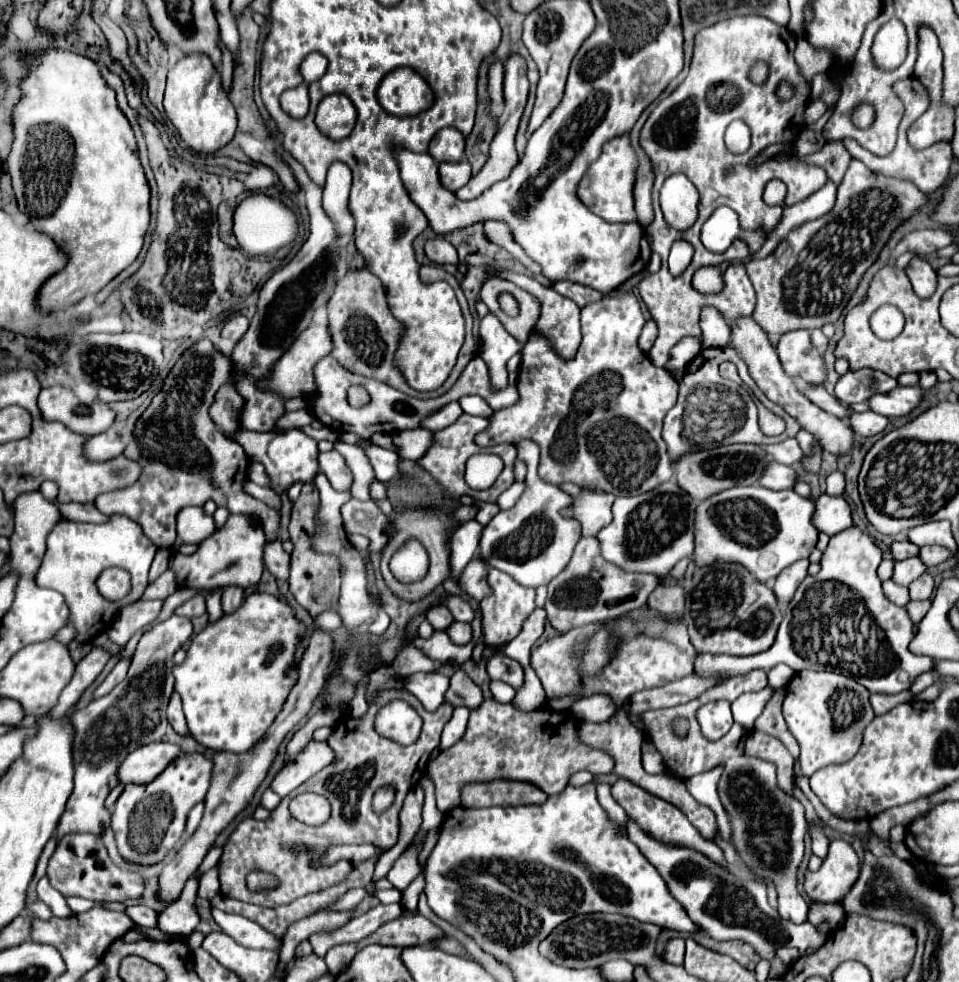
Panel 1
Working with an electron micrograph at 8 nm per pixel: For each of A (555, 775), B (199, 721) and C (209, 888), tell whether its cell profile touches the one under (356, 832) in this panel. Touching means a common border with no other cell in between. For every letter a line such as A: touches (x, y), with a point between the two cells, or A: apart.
A: touches (427, 765)
B: apart
C: touches (218, 873)

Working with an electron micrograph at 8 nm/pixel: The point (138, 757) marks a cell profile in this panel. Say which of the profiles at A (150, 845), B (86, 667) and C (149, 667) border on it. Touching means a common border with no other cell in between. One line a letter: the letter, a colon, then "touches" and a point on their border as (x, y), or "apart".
A: touches (144, 783)
B: apart
C: touches (136, 748)

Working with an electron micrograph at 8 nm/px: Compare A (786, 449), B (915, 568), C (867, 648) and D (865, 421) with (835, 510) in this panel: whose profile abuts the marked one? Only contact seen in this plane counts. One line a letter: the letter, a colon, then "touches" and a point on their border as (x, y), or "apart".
A: apart
B: apart
C: touches (840, 531)
D: apart

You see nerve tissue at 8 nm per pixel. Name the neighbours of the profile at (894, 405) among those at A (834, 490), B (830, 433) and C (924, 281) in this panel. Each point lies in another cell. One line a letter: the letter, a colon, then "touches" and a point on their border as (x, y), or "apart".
A: apart
B: apart
C: apart

